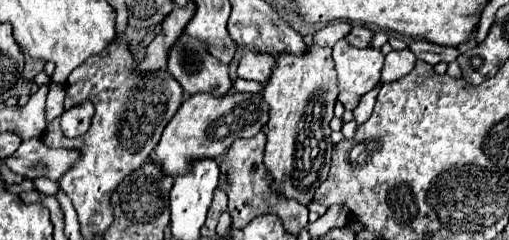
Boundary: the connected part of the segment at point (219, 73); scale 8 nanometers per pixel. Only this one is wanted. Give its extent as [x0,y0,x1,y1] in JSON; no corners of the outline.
[167,34,231,96]

